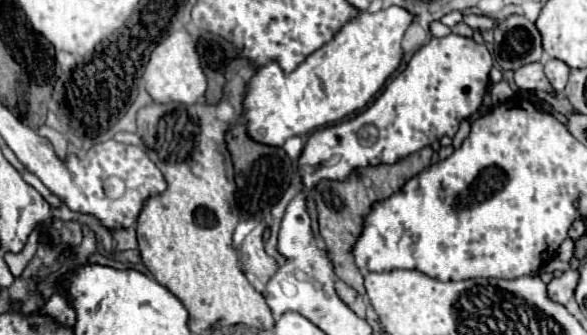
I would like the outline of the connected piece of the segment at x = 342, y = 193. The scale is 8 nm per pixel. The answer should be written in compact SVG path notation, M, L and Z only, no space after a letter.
M431 146L421 148L421 152L415 152L413 156L405 156L405 160L399 160L397 164L379 164L377 168L357 168L353 176L349 176L343 182L337 180L321 180L315 190L315 206L317 206L317 216L319 216L319 232L325 242L325 248L329 252L329 258L335 268L335 276L355 288L359 294L365 294L363 286L363 276L355 266L355 260L351 256L351 248L361 232L363 218L371 210L373 202L389 198L393 192L397 192L411 176L419 174L431 164L433 150Z

